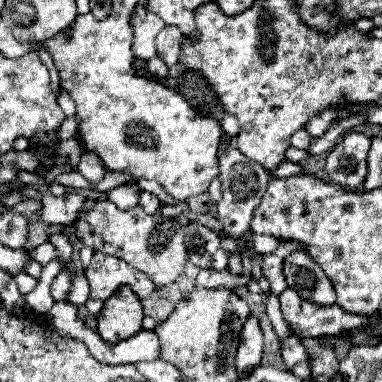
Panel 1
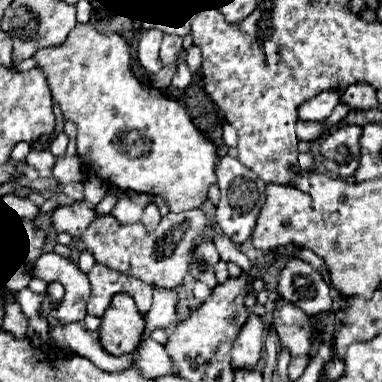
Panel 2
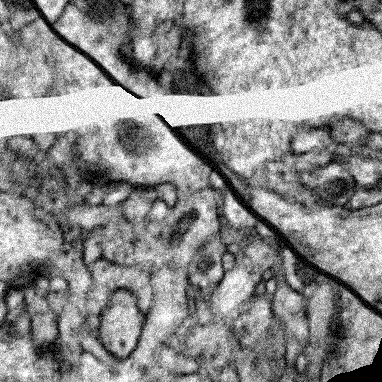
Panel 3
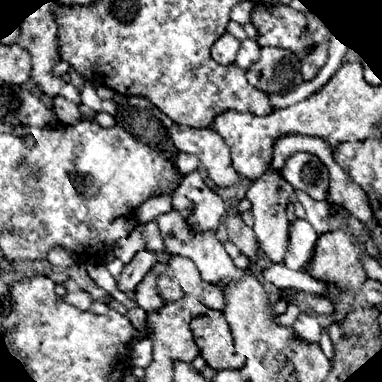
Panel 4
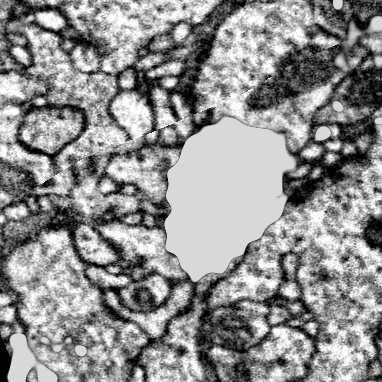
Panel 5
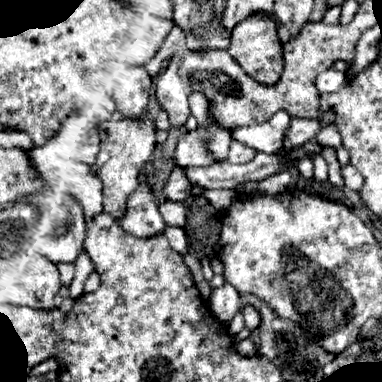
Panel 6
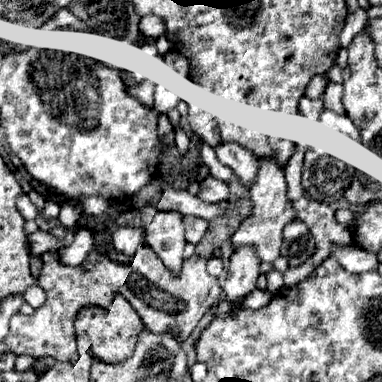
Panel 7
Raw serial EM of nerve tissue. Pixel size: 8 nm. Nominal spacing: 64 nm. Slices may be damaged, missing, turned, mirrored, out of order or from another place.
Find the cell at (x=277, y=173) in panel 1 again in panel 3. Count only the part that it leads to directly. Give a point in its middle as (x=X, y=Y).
(x=306, y=197)

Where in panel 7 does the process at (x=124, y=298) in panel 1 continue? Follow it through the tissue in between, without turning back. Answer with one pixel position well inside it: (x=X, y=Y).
(x=113, y=324)

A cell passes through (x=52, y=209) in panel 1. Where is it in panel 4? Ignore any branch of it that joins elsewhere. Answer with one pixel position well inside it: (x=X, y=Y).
(x=143, y=262)

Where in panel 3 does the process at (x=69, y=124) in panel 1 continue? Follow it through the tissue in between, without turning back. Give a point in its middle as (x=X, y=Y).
(x=62, y=153)

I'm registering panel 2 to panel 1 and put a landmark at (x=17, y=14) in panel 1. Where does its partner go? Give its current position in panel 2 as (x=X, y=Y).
(x=19, y=26)

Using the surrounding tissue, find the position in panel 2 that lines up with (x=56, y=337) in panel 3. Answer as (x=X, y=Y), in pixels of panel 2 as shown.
(x=52, y=346)

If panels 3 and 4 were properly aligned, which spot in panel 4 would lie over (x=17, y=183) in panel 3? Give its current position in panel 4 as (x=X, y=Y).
(x=46, y=301)

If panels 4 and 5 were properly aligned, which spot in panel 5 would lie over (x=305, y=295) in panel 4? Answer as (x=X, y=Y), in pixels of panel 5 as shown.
(x=40, y=225)

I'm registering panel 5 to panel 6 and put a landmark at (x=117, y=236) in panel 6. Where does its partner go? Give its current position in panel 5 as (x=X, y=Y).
(x=246, y=264)

